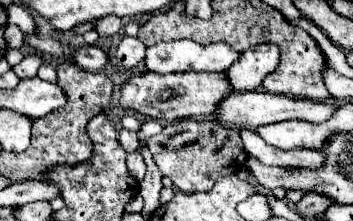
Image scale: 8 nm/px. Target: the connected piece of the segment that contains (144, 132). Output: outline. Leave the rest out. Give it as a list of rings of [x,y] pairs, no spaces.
[[[148,120],[145,121],[142,125],[141,130],[138,132],[139,140],[141,142],[141,145],[145,145],[145,141],[147,140],[148,136],[153,136],[157,132],[162,132],[163,126],[158,120]]]

